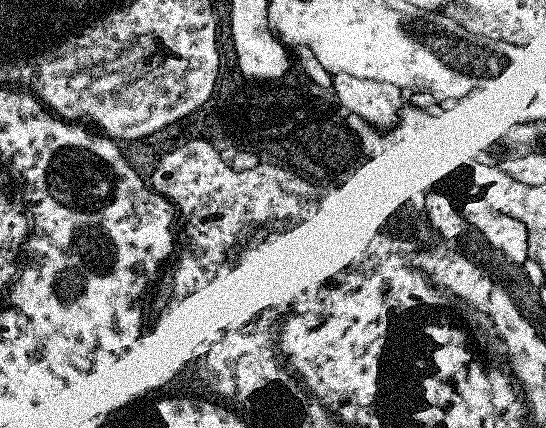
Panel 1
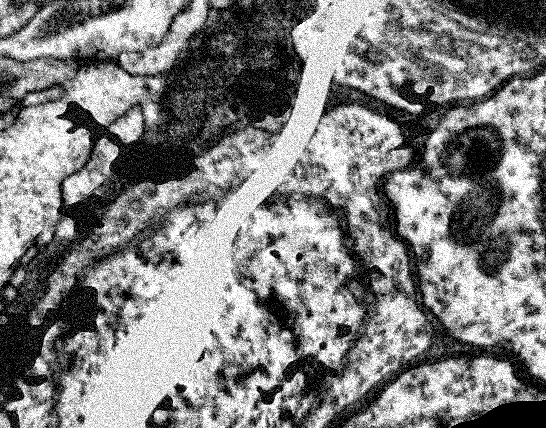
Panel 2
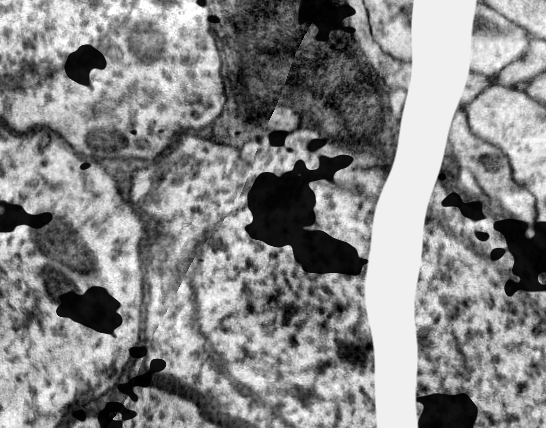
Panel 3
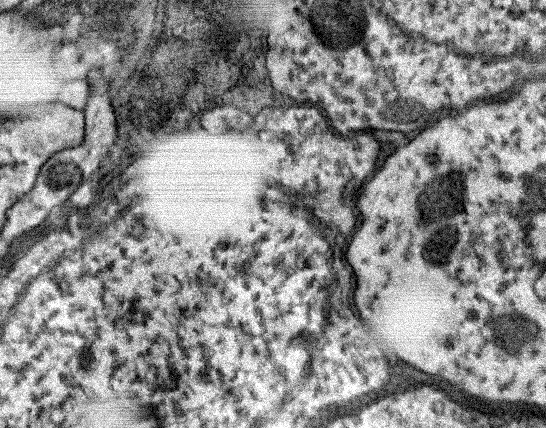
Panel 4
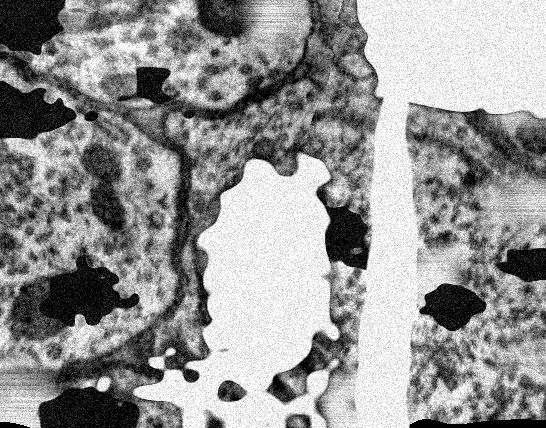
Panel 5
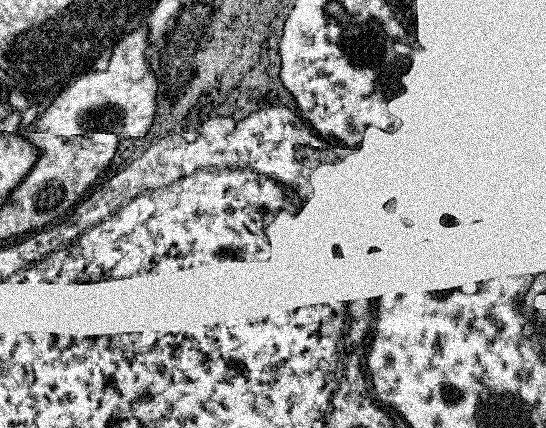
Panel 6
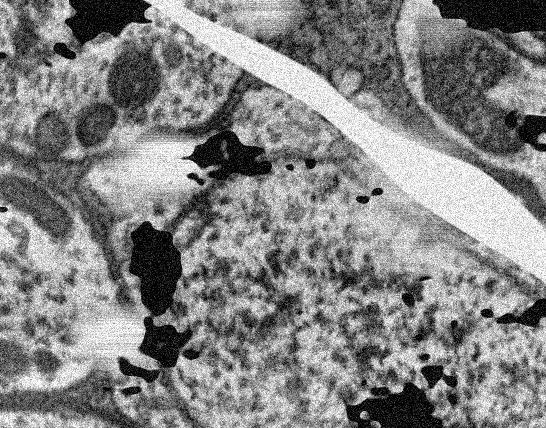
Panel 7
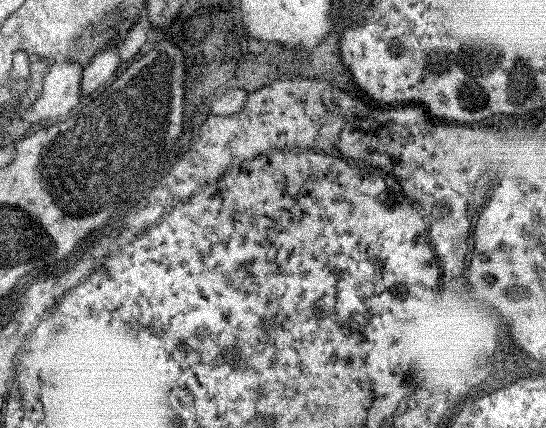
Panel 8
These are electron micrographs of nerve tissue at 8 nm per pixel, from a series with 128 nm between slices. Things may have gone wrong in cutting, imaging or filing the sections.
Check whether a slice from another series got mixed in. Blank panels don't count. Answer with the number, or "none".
none

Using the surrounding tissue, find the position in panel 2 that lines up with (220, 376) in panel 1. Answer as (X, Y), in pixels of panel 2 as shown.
(400, 342)

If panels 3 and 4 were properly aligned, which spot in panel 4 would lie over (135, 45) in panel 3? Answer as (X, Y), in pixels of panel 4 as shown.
(349, 21)

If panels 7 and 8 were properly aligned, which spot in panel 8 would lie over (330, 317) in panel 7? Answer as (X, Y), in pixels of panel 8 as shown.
(254, 308)

